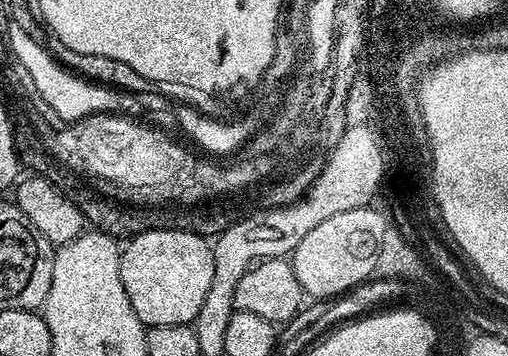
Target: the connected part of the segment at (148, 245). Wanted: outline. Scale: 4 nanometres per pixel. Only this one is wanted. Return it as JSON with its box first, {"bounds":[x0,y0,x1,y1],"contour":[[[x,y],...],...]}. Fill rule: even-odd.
{"bounds":[120,231,214,328],"contour":[[[147,231],[123,244],[120,272],[126,297],[130,297],[130,305],[145,328],[192,325],[214,277],[212,243],[189,231]]]}

